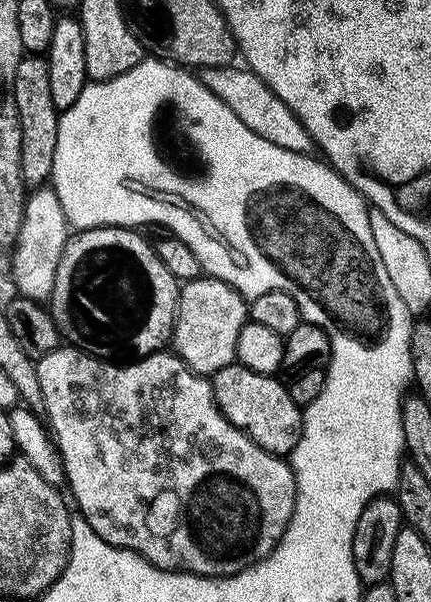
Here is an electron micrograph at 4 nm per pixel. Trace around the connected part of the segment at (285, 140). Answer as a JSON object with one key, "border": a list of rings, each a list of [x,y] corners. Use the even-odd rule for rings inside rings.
{"border":[[[228,64],[199,70],[198,78],[250,131],[285,150],[311,154],[316,142],[293,111],[259,76],[245,66]]]}

